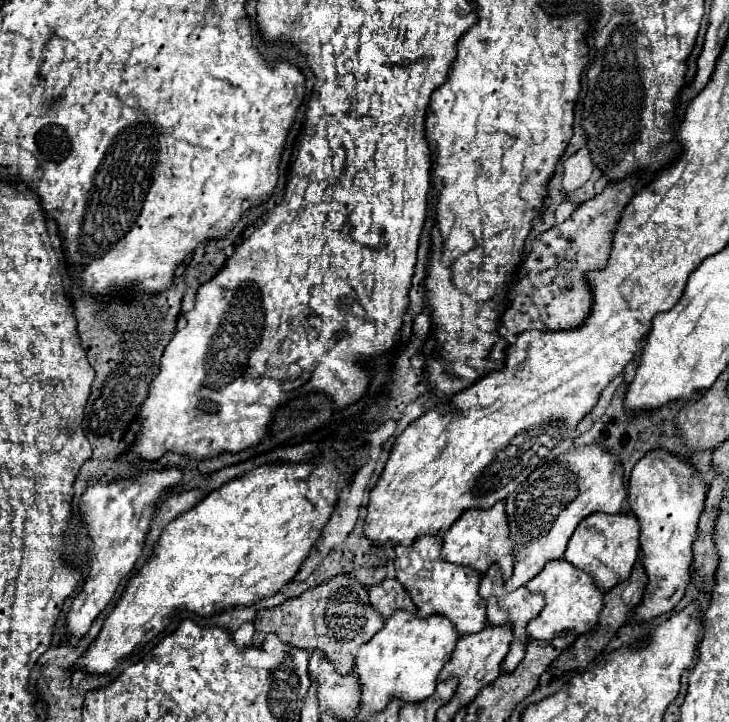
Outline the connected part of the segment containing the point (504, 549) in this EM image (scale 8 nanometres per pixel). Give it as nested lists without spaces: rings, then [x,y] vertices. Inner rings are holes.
[[[499,501],[497,505],[493,505],[487,511],[479,511],[479,509],[465,511],[455,521],[455,525],[451,525],[443,533],[441,559],[461,565],[461,567],[471,567],[481,575],[495,563],[495,565],[499,565],[499,569],[503,573],[503,581],[507,581],[511,577],[511,569],[513,569],[513,543],[509,541],[505,501]]]

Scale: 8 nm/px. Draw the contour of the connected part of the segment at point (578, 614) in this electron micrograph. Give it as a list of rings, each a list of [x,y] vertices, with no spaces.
[[[563,559],[549,561],[545,569],[537,577],[533,577],[533,581],[529,581],[525,587],[545,597],[543,611],[535,619],[531,619],[527,625],[527,633],[531,639],[547,641],[565,631],[573,635],[583,635],[597,625],[597,615],[603,609],[603,591],[597,589],[597,585],[587,573],[583,573],[581,569],[575,569],[567,561]]]

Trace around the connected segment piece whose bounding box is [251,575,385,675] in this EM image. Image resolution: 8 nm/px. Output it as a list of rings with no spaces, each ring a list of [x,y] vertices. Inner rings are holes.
[[[339,575],[305,591],[297,599],[289,599],[281,607],[259,611],[251,645],[261,647],[267,633],[277,633],[277,637],[287,645],[295,645],[309,653],[315,649],[323,651],[335,665],[337,673],[349,675],[355,665],[357,649],[367,643],[383,623],[383,617],[369,603],[367,587],[363,587],[353,575]]]

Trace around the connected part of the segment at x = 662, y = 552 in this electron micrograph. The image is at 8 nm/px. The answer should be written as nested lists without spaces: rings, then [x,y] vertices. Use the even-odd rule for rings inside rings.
[[[653,451],[633,467],[629,479],[629,507],[641,527],[641,563],[647,573],[643,599],[633,611],[639,623],[647,623],[671,611],[685,595],[687,583],[691,581],[691,543],[697,533],[699,515],[703,513],[705,495],[707,487],[701,475],[697,475],[689,463],[677,455]]]

